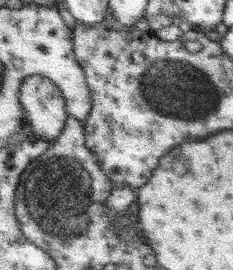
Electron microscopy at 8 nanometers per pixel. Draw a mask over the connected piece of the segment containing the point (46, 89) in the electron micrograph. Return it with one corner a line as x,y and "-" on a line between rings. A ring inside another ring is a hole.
42,74
26,77
18,99
30,118
35,137
54,141
63,134
70,117
67,99
52,79

